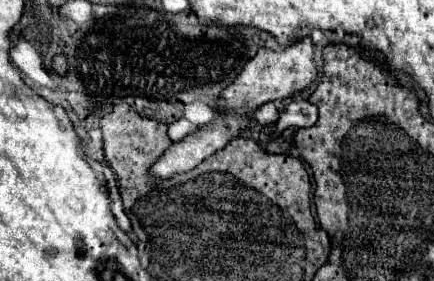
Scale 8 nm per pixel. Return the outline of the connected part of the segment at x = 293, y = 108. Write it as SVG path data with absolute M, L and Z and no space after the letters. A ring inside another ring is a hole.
M294 101L280 115L276 127L284 131L286 127L312 127L318 121L318 107L310 101Z

